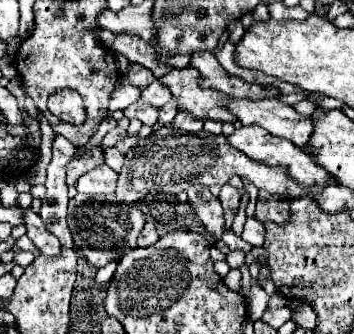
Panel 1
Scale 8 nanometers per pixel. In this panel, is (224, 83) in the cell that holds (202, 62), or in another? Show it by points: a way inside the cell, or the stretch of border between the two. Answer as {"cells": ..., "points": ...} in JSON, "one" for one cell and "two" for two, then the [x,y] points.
{"cells":"one","points":[[213,76]]}

